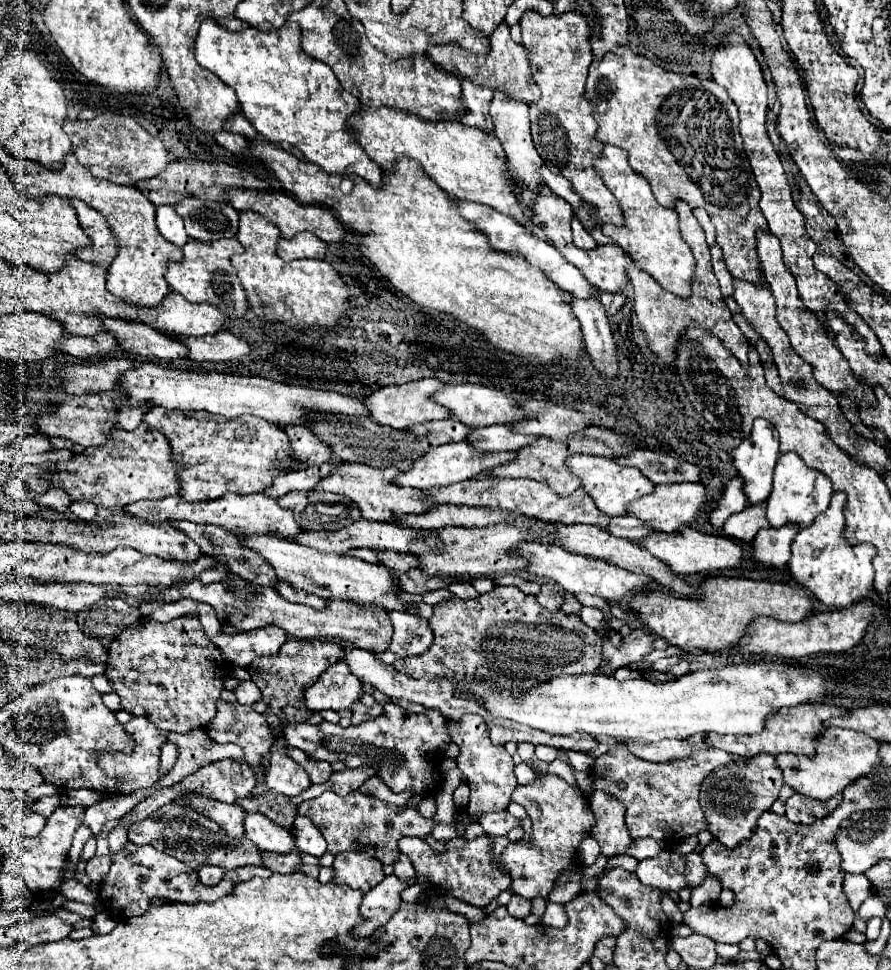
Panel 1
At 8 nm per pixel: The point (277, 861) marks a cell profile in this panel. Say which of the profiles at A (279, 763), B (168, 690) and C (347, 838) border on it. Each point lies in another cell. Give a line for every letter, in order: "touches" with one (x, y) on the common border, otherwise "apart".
A: apart
B: apart
C: apart

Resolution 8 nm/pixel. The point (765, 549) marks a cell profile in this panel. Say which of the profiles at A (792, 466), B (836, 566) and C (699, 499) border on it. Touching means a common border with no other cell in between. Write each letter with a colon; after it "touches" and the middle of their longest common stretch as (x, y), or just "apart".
A: touches (785, 524)
B: touches (790, 547)
C: apart

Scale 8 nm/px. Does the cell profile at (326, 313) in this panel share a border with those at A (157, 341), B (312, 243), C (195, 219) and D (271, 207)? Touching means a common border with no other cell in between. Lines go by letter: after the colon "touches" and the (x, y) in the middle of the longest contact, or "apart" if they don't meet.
A: apart
B: touches (294, 260)
C: touches (237, 224)
D: touches (265, 217)

